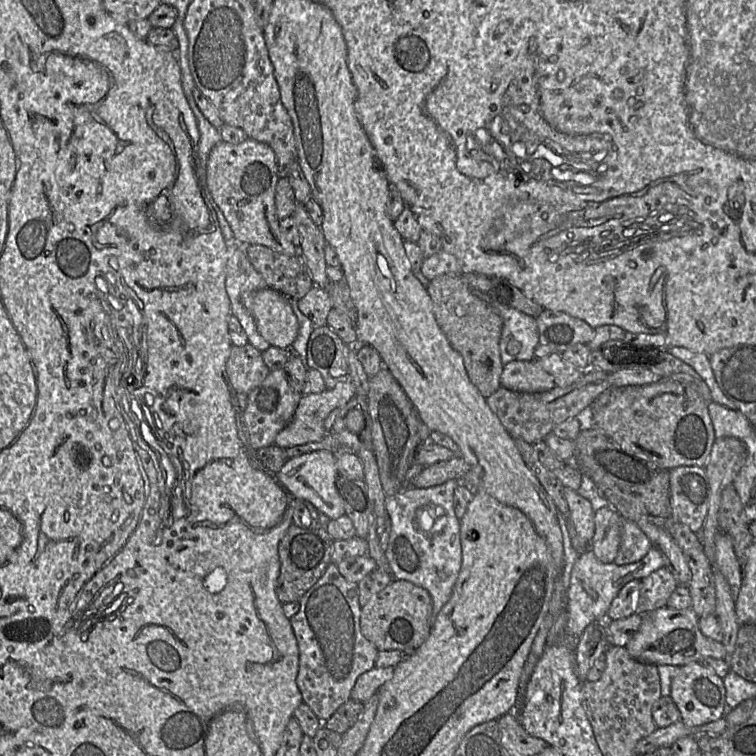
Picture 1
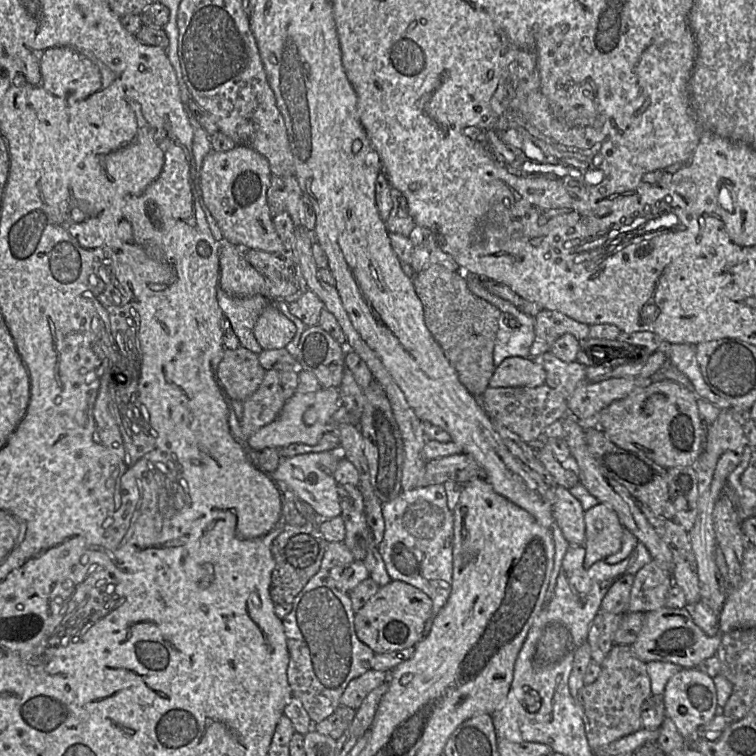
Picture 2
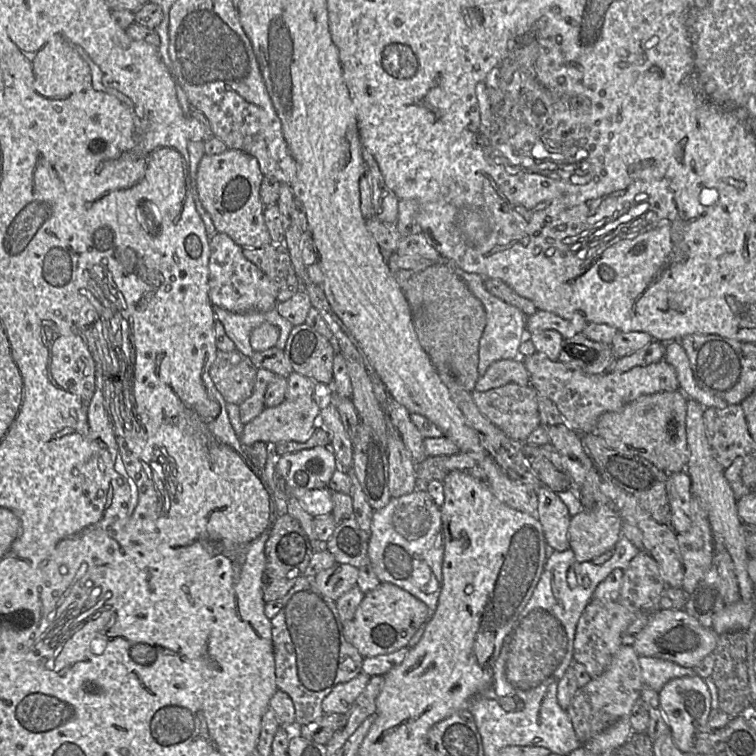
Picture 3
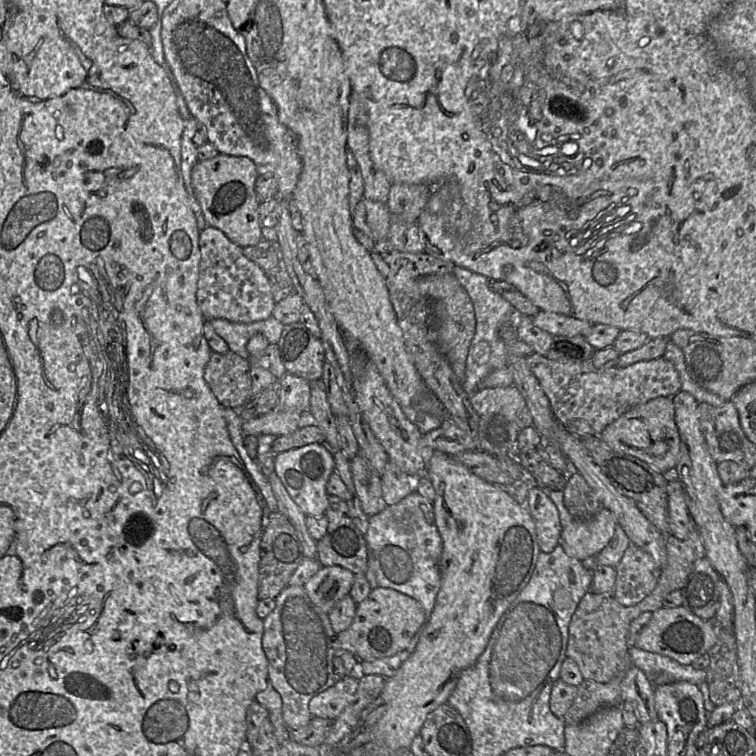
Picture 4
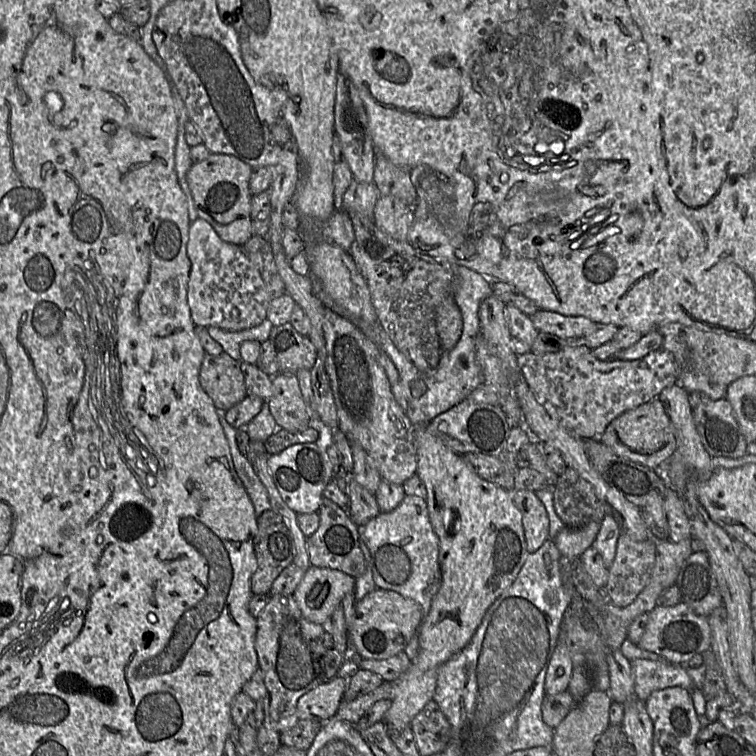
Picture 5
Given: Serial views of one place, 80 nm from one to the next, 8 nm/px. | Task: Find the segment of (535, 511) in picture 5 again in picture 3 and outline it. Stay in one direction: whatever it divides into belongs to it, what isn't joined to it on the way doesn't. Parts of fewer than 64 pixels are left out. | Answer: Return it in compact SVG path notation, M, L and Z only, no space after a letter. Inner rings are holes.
M535 487L538 497L537 519L547 546L553 551L569 549L568 528L571 516L558 494L547 487Z

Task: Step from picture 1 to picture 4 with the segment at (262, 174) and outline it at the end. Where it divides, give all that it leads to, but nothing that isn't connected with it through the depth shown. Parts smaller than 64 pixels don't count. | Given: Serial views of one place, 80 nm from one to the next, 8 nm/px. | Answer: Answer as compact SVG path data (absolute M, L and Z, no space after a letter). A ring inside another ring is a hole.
M221 153L207 160L197 161L191 172L193 194L199 203L206 223L208 226L222 231L230 241L241 248L256 245L262 240L259 221L259 200L255 193L257 176L256 166L251 159L244 156Z

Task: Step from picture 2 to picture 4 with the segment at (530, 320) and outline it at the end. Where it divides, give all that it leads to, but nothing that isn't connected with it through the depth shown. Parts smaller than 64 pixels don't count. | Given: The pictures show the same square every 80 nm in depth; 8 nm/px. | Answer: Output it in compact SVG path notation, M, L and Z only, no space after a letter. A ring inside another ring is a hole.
M457 265L453 268L453 274L471 298L476 318L475 335L466 360L465 376L461 381L463 390L471 396L478 391L478 385L490 372L508 365L508 349L499 332L505 325L514 323L516 326L518 312L511 303L491 289L490 280L486 276Z

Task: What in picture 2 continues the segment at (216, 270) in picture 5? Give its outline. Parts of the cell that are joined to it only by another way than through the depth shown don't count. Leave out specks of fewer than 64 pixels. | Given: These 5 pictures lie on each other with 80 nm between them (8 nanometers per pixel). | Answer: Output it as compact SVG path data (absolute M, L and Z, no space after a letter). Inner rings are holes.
M219 241L219 290L234 297L270 297L264 277L246 260L243 247Z

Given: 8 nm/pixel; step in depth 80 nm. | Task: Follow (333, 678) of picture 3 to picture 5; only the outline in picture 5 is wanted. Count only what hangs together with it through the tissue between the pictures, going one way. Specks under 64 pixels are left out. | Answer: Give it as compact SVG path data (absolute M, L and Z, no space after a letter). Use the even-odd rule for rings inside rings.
M293 594L269 597L267 605L256 618L256 623L255 650L258 657L259 668L262 672L263 682L268 691L269 716L274 728L276 728L279 733L282 733L295 726L300 720L297 715L298 699L315 687L335 678L345 658L338 652L334 642L333 648L330 650L327 650L322 645L321 638L325 633L323 626L312 623L304 618Z

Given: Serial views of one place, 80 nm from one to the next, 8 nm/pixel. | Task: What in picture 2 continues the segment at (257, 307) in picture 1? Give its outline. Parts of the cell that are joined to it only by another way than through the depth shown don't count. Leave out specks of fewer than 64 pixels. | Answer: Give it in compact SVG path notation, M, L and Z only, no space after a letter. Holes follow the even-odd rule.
M273 305L262 311L254 326L254 336L264 350L285 348L296 332L294 322Z

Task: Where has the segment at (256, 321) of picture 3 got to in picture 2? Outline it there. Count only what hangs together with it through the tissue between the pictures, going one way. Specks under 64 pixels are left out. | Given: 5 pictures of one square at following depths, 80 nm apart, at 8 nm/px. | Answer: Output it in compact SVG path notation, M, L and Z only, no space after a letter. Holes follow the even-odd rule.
M217 290L217 300L224 319L227 319L239 339L240 346L258 354L263 351L254 336L254 326L262 311L269 305L279 309L278 304L272 304L273 299L263 295L248 297L230 296L222 290Z

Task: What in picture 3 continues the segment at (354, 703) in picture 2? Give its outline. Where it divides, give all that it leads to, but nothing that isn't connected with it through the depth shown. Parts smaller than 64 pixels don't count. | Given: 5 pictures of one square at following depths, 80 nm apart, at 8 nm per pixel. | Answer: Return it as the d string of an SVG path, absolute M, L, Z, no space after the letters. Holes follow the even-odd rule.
M361 672L350 681L336 685L322 701L323 712L325 714L347 714L365 689L370 677Z

